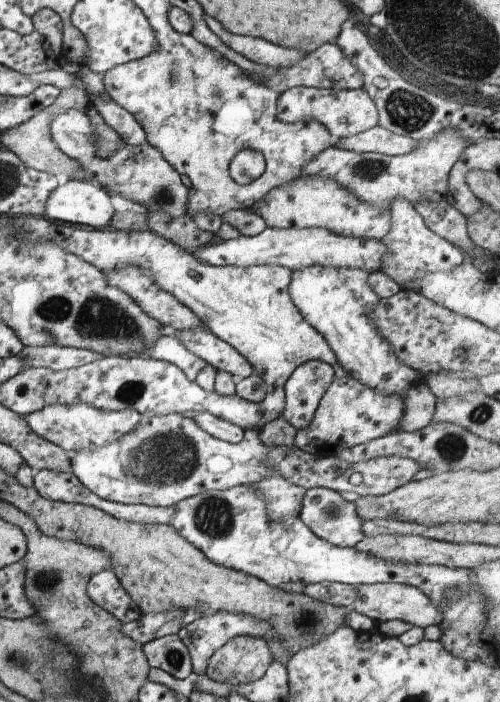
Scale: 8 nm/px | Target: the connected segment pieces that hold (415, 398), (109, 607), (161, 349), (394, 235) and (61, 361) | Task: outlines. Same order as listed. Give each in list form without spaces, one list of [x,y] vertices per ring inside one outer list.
[[[424,381],[412,385],[404,394],[400,430],[413,433],[433,422],[437,398]]]
[[[113,570],[102,571],[91,576],[87,584],[87,593],[99,607],[114,615],[121,623],[129,623],[140,618],[136,604]]]
[[[164,335],[142,357],[168,361],[178,368],[204,368],[207,362],[197,354],[189,351],[177,336]]]
[[[400,198],[393,200],[390,211],[391,231],[382,238],[388,245],[389,254],[385,256],[380,271],[390,275],[399,286],[413,281],[424,273],[452,270],[466,261],[462,250],[445,238],[439,237],[425,225],[422,216],[410,201]]]
[[[58,345],[47,347],[23,346],[23,349],[16,356],[19,356],[24,369],[46,367],[53,371],[76,368],[79,365],[102,358],[102,355],[98,354],[98,352],[94,353],[88,349],[61,347]]]

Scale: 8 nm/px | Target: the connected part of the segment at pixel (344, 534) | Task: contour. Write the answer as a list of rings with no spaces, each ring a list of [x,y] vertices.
[[[324,487],[308,489],[304,495],[297,519],[301,520],[321,539],[339,547],[355,547],[366,538],[363,522],[357,513],[354,497],[345,496],[338,491]]]

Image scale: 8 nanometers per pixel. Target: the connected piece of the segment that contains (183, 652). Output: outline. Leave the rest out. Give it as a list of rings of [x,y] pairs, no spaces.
[[[166,635],[143,644],[151,668],[170,674],[183,685],[193,675],[191,656],[180,635]]]

